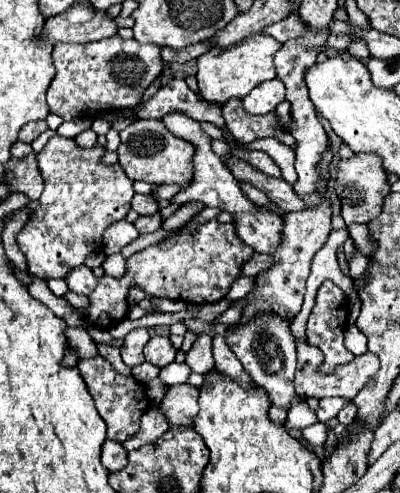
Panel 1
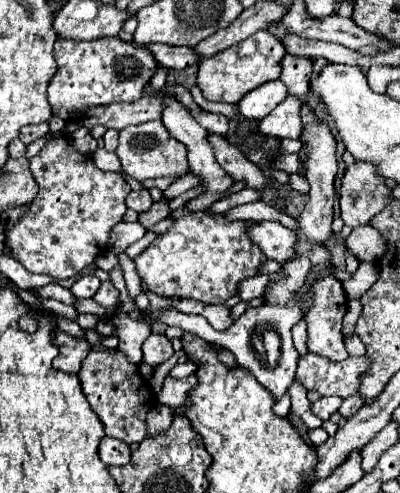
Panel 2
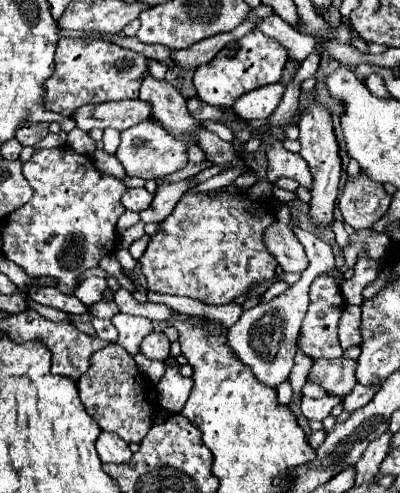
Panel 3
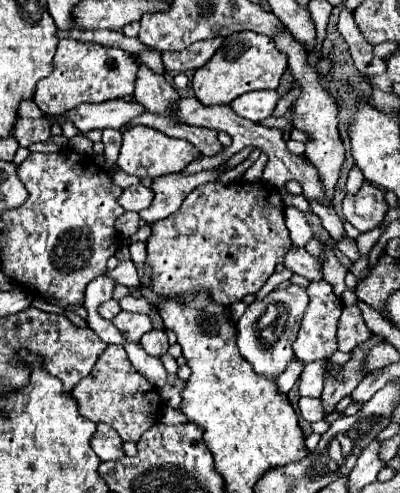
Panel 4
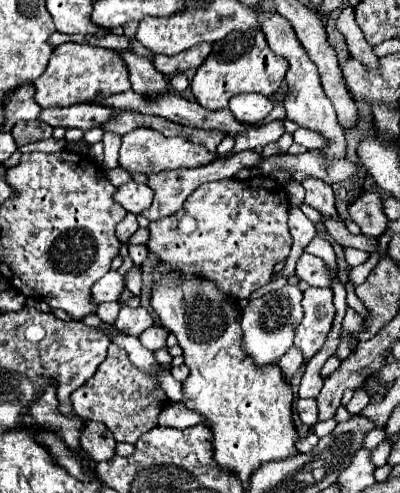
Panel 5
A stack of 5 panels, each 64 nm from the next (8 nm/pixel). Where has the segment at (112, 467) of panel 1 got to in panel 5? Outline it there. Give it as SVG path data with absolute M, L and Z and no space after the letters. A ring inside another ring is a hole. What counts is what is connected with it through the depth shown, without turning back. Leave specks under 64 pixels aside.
M86 422L86 430L80 446L94 462L110 460L116 454L116 440L112 430L102 422Z

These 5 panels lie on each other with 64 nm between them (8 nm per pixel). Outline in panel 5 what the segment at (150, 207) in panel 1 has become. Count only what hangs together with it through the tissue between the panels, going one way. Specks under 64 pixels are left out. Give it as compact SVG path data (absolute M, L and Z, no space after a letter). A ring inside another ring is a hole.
M138 182L122 184L114 196L114 200L132 214L142 214L142 210L150 208L152 198L154 198L152 188L148 184L138 184Z

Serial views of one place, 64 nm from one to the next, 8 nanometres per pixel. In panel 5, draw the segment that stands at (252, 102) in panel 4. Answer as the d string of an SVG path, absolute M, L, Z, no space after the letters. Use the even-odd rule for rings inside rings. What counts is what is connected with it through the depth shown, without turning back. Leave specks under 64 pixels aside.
M240 94L230 100L230 112L236 116L236 120L248 124L262 122L272 108L274 108L272 98L264 94Z

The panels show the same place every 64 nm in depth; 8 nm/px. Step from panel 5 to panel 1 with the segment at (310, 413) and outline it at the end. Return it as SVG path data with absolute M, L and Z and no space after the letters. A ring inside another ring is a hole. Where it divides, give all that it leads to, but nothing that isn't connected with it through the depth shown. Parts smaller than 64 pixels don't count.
M328 398L328 400L320 400L320 406L318 406L318 410L316 410L318 420L320 420L320 422L328 422L328 420L336 418L338 412L340 412L344 406L348 406L348 402L350 402L350 400L346 400L346 398Z

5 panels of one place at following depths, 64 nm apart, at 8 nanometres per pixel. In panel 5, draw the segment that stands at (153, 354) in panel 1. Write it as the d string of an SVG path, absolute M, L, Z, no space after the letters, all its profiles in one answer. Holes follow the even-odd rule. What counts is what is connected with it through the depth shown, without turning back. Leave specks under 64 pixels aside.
M152 326L148 330L144 330L140 334L140 342L144 348L148 348L150 352L156 352L160 348L166 346L166 338L168 338L168 332L164 328L158 328L158 326Z

